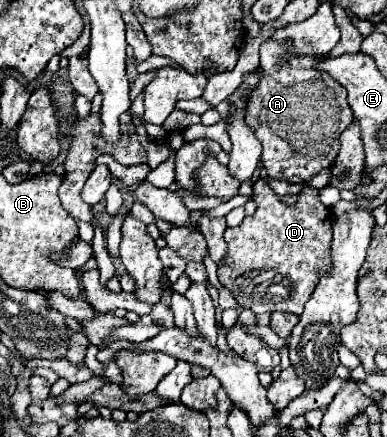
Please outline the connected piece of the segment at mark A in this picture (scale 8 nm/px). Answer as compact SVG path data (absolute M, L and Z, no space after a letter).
M274 38L260 46L260 68L262 82L252 92L252 102L248 104L248 124L264 146L262 162L270 178L286 180L290 184L300 184L316 176L320 170L330 168L340 150L340 134L352 122L352 108L346 102L344 86L332 80L326 72L316 70L316 60L312 56L298 56L278 44Z

